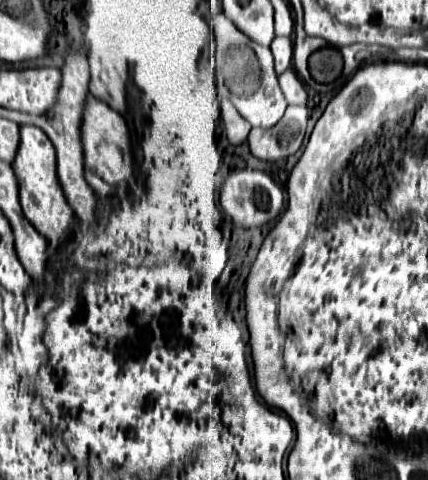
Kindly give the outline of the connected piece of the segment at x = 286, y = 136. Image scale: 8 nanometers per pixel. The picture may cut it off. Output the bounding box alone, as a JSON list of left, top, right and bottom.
[248,106,308,162]

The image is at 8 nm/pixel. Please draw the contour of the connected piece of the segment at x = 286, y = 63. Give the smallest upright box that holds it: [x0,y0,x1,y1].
[270,36,293,74]

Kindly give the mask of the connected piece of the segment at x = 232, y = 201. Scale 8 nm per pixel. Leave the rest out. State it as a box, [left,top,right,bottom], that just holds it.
[220,168,284,228]

